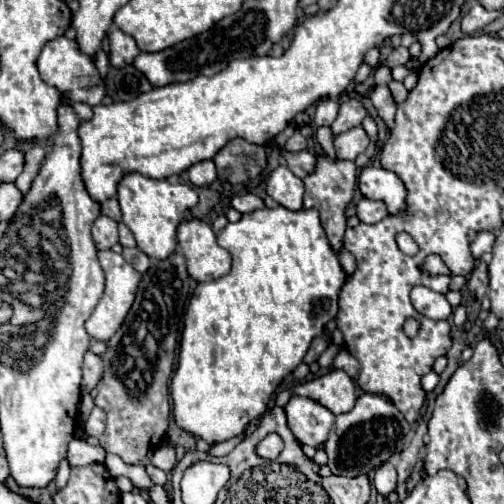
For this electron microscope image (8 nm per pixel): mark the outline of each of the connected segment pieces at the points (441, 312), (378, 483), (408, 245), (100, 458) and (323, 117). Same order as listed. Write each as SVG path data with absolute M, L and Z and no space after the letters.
M422 285L414 287L410 293L410 301L414 309L428 319L448 319L452 315L452 307L446 301L446 297L428 287L422 287Z
M384 463L380 469L376 469L376 475L374 475L374 487L378 489L378 493L382 495L388 495L396 489L396 469L392 463Z
M406 232L399 233L396 236L396 242L399 249L407 255L416 255L419 251L419 247L416 242Z
M72 439L68 445L66 459L68 459L70 467L84 467L90 463L104 463L104 455L106 455L106 451L100 445L92 447L82 439Z
M322 99L316 105L316 115L314 115L314 123L316 125L332 125L332 121L338 115L338 107L340 103L336 99Z

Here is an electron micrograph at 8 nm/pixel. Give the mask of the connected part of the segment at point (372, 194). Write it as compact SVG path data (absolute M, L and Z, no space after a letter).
M364 167L358 175L358 189L364 197L384 201L390 215L404 213L406 209L406 189L396 173L376 167Z

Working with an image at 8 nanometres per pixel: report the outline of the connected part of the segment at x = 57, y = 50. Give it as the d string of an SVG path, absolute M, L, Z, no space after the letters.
M58 37L44 45L40 59L38 59L38 71L40 71L40 77L44 83L62 91L70 101L100 105L102 97L106 95L104 79L100 77L92 57L88 57L84 51L80 51L80 45L76 41L70 41L66 37Z

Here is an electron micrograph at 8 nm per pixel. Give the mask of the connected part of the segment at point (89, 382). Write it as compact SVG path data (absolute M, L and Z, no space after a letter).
M88 351L84 355L84 377L82 377L82 391L84 393L90 393L96 387L96 383L102 377L102 369L104 369L102 357Z

